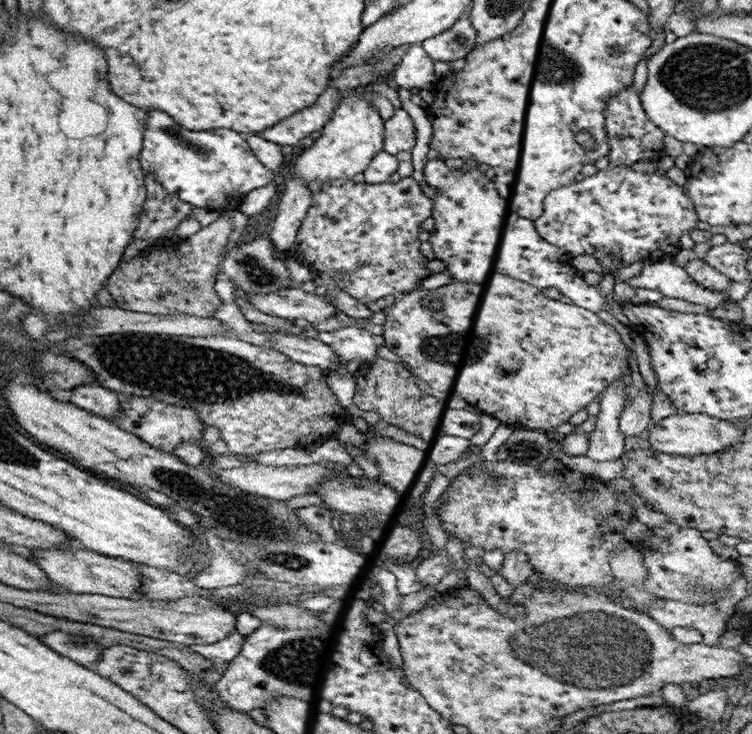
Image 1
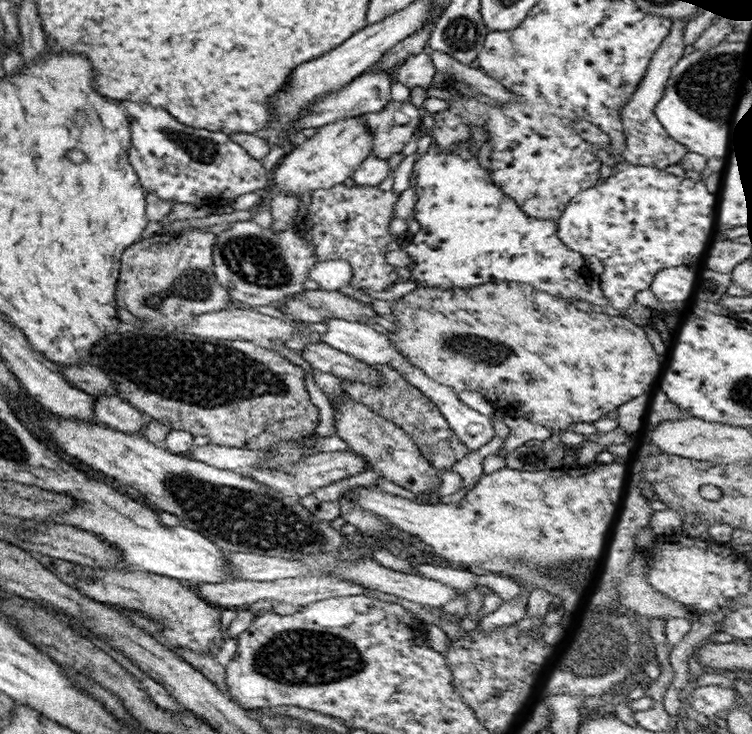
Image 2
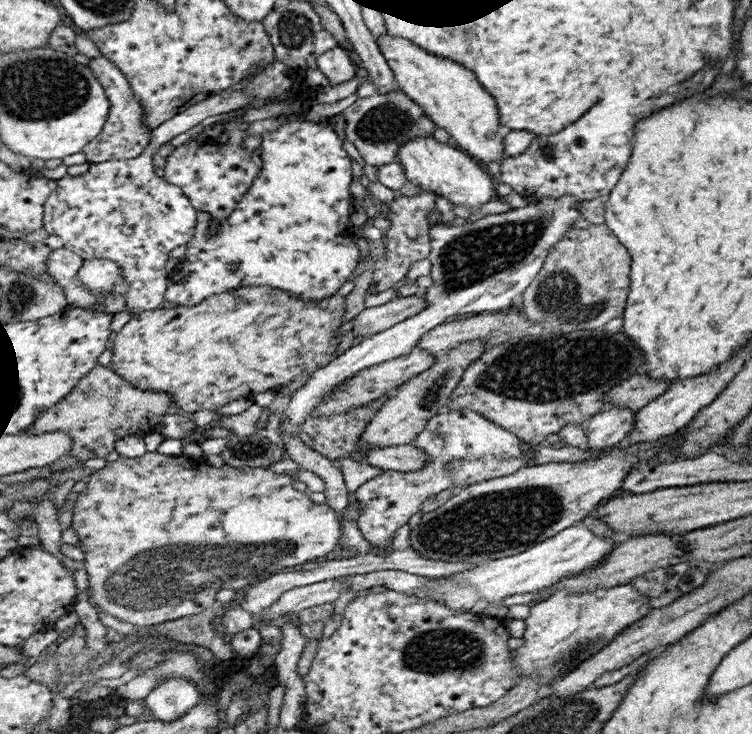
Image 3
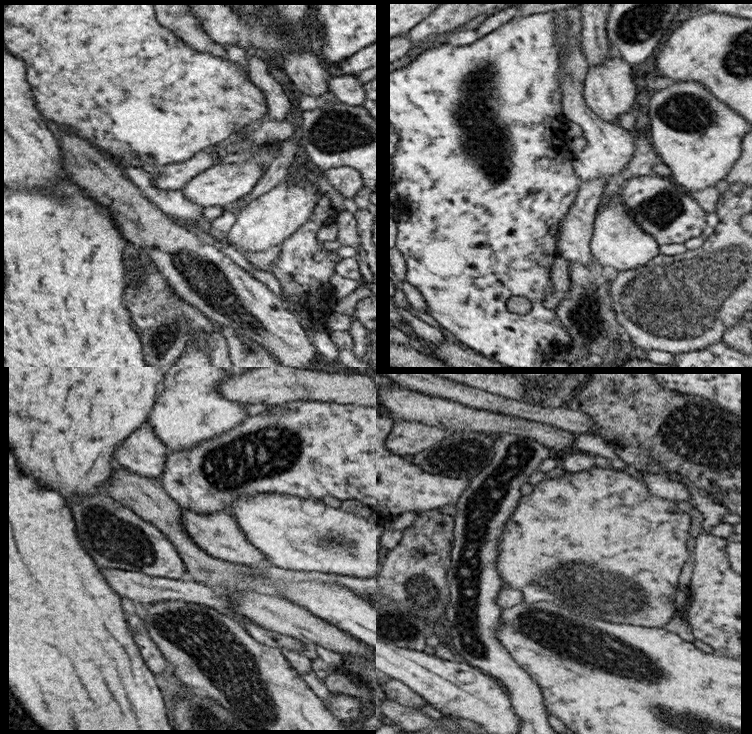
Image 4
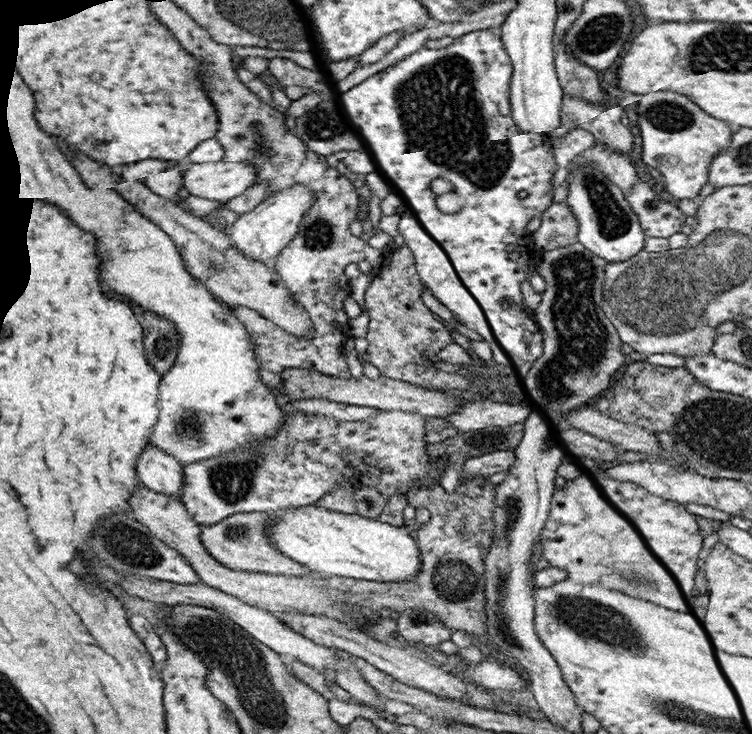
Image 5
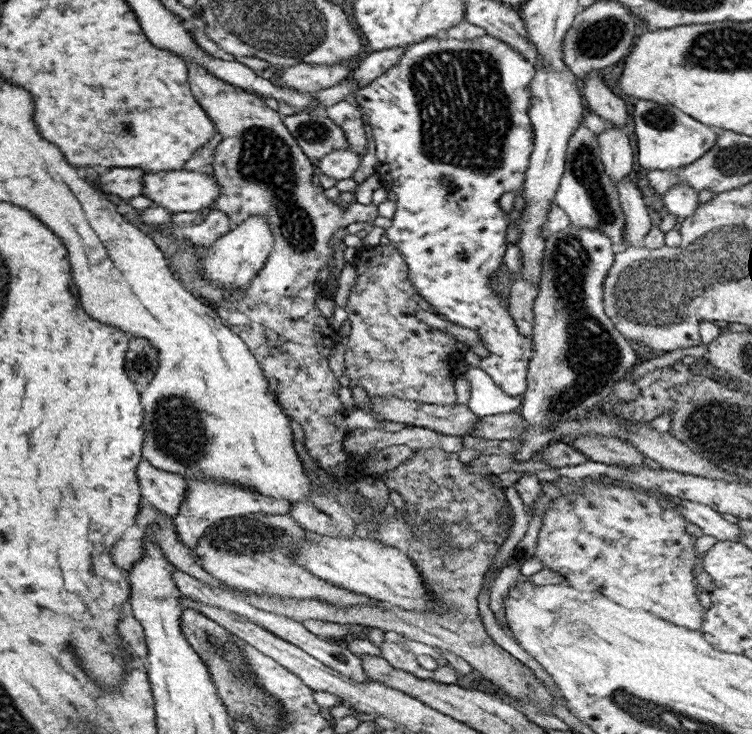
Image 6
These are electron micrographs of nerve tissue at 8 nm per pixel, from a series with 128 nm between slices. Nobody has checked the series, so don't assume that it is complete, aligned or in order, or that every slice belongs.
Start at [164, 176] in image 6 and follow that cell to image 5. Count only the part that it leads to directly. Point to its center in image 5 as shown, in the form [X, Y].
[221, 181]

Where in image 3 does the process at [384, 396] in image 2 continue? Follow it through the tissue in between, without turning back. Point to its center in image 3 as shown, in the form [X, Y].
[335, 437]

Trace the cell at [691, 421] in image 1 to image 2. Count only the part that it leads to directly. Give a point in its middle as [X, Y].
[694, 440]

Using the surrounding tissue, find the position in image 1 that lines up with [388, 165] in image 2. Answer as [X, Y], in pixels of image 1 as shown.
[393, 167]

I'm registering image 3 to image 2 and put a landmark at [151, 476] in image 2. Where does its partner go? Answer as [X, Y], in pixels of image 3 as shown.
[603, 475]

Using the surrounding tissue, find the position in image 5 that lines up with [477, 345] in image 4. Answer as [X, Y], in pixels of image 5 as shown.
[481, 334]

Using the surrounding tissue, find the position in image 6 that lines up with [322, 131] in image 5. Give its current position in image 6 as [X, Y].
[317, 138]

